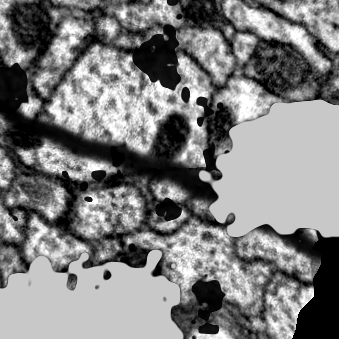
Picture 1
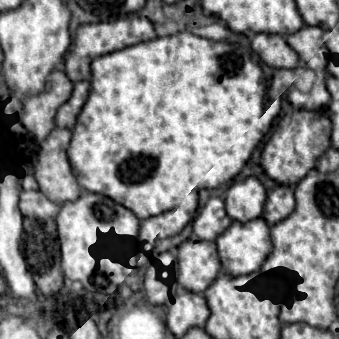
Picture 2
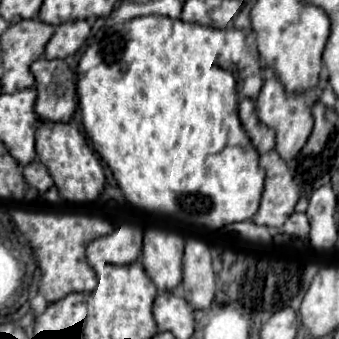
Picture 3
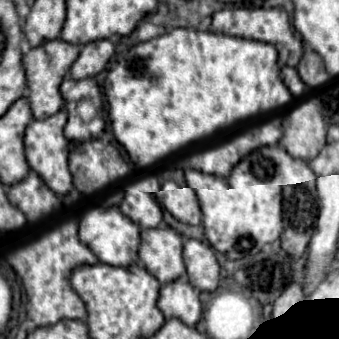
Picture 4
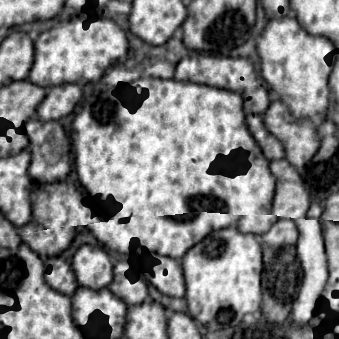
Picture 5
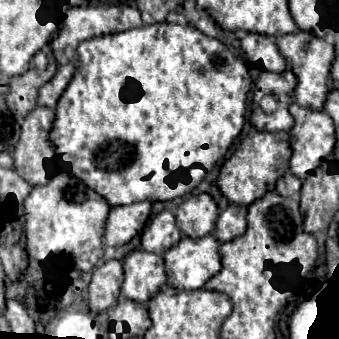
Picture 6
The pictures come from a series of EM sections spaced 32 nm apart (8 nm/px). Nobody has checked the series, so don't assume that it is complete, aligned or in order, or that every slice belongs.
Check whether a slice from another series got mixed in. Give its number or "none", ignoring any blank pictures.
none

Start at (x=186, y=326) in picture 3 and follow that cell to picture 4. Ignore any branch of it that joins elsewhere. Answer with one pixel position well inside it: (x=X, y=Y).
(x=176, y=299)

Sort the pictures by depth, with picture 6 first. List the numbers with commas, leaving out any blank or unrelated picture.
6, 4, 2, 5, 1, 3

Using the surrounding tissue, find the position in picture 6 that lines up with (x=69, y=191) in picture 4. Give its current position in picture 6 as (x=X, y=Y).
(x=292, y=174)

